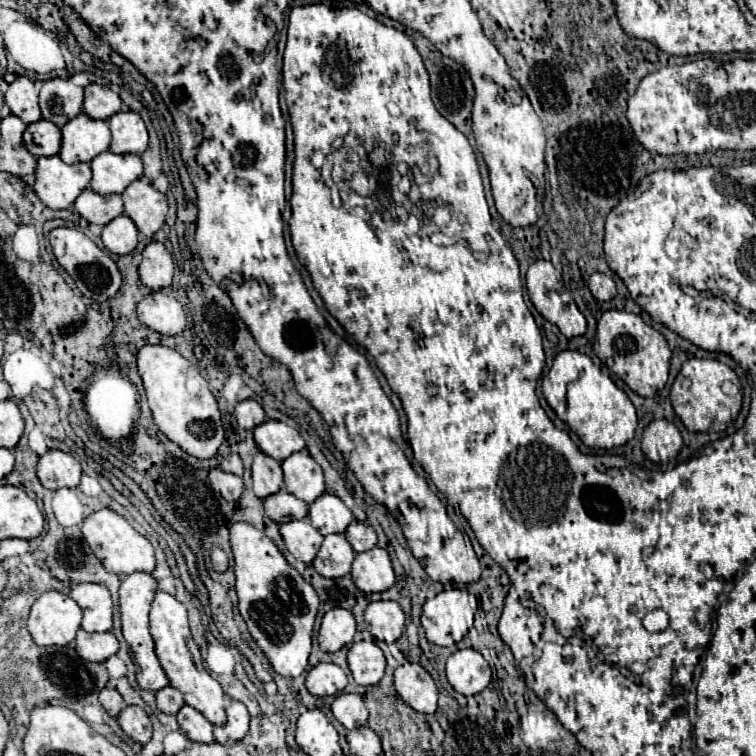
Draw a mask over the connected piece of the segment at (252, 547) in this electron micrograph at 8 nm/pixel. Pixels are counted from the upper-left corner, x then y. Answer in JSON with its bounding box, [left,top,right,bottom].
[230,522,318,678]

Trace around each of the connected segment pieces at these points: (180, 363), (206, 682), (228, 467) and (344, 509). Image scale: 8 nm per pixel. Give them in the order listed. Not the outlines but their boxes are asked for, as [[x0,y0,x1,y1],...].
[[138,344,224,458],[150,592,231,724],[220,454,244,476],[308,492,354,536]]

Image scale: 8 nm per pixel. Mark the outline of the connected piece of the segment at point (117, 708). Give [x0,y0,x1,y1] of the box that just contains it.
[100,688,126,718]

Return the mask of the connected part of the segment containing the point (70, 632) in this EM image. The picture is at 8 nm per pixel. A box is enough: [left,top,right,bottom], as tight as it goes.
[28,592,82,646]

